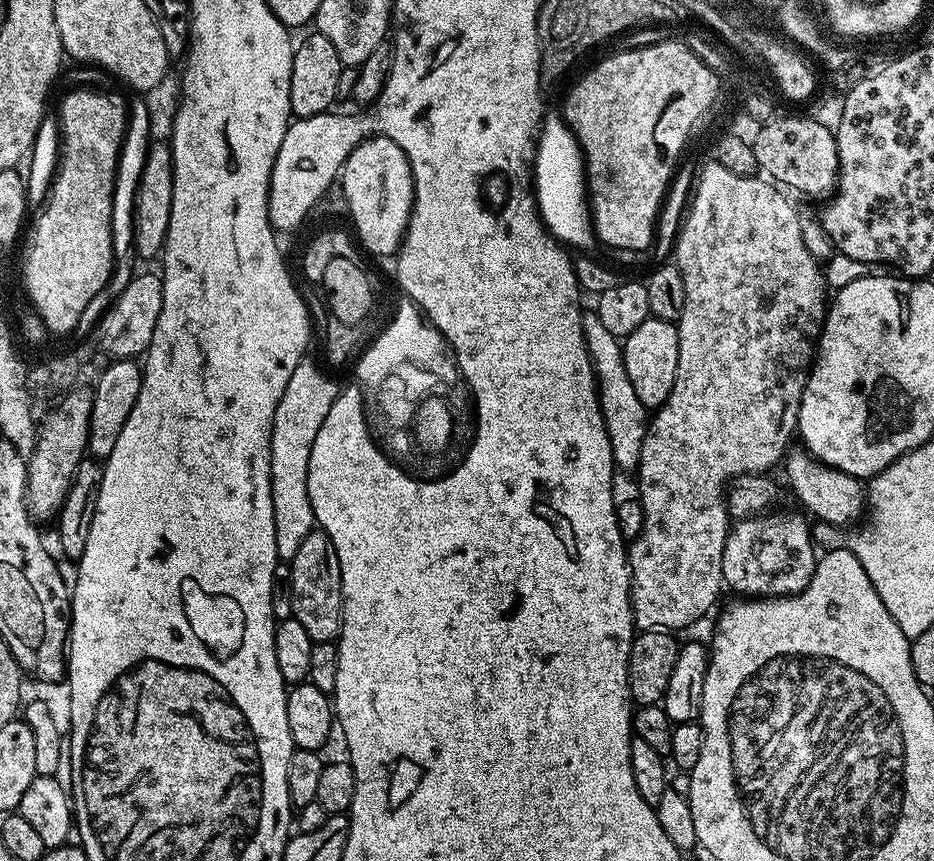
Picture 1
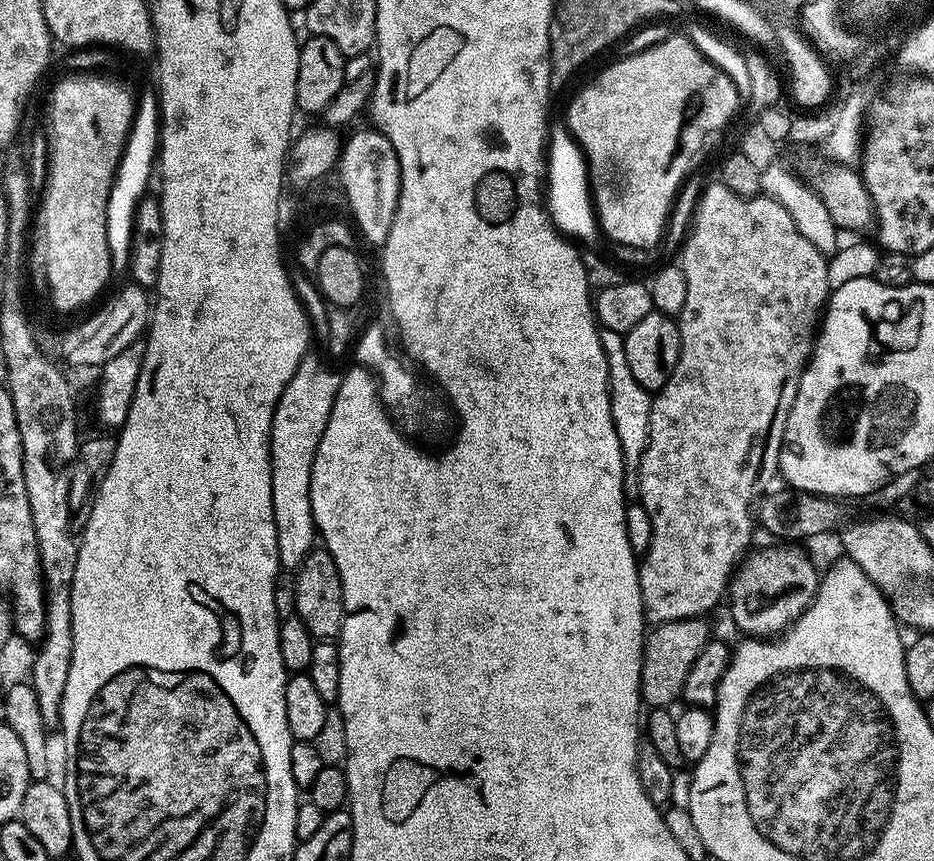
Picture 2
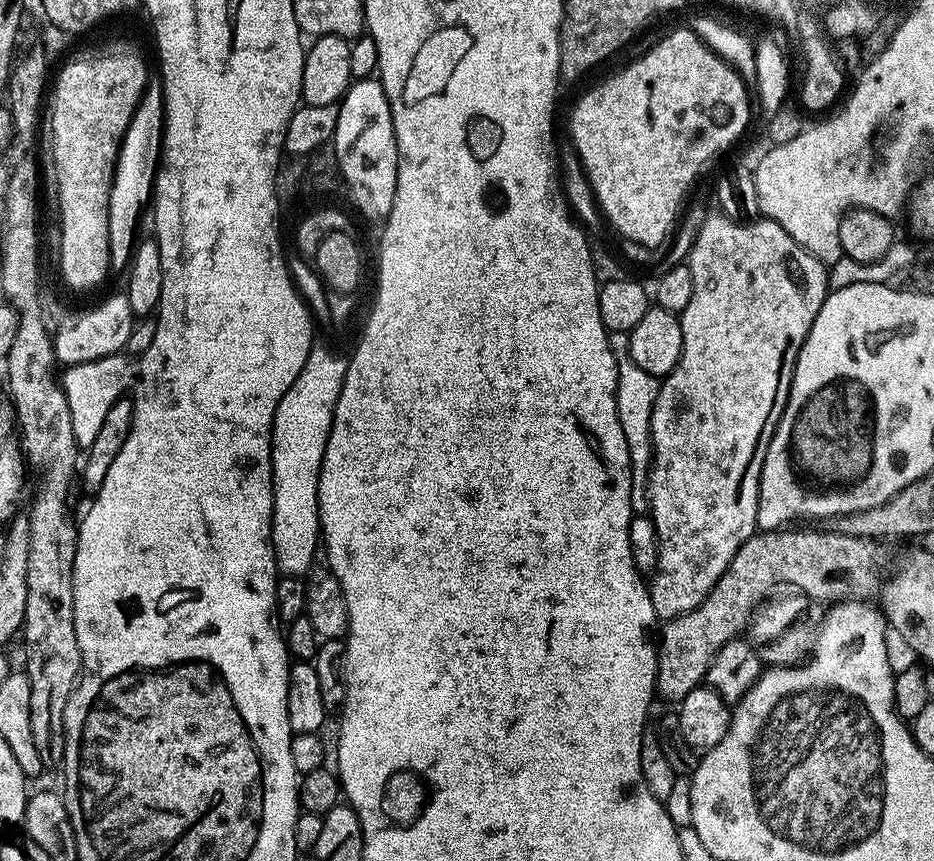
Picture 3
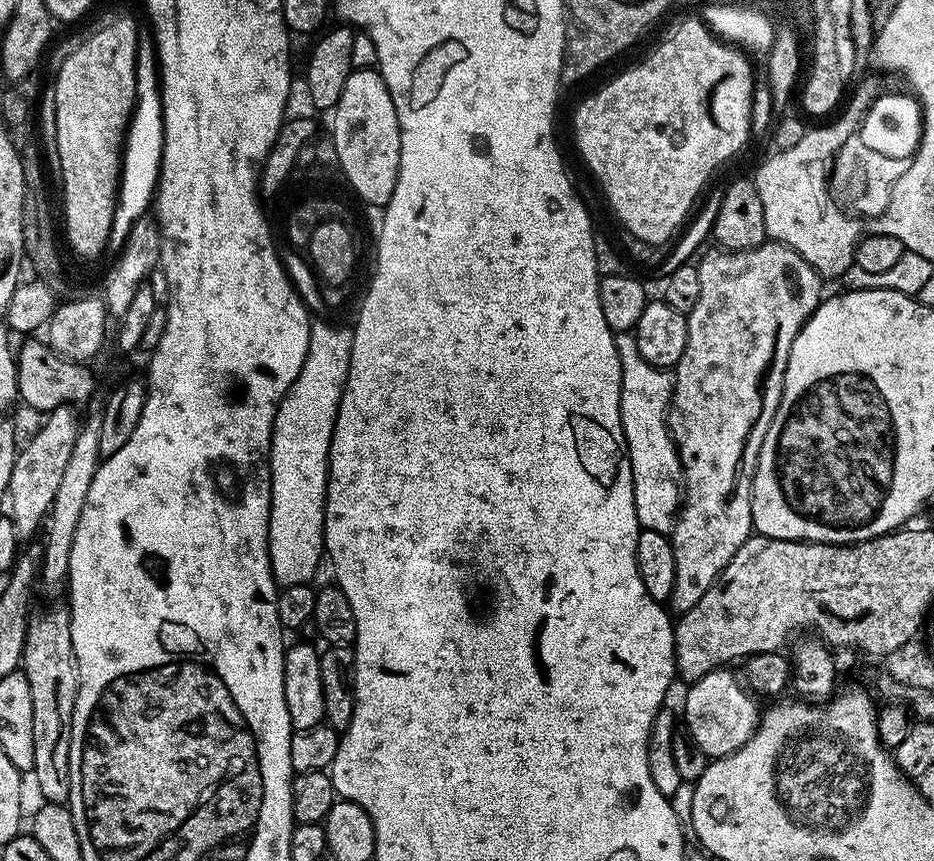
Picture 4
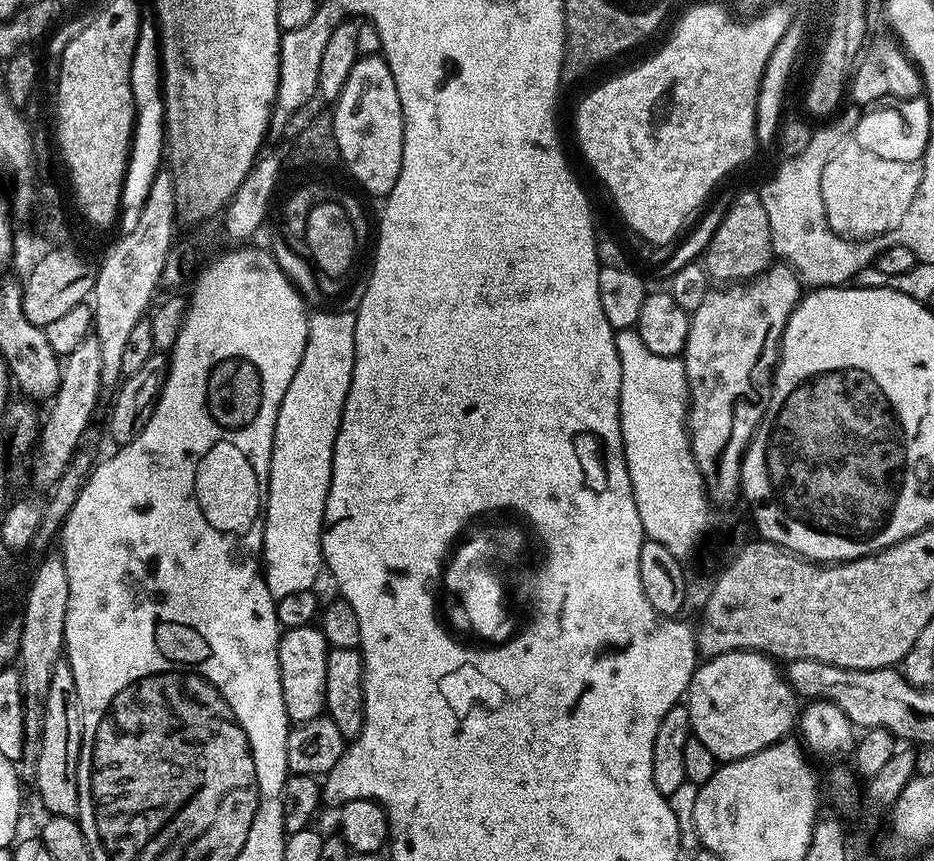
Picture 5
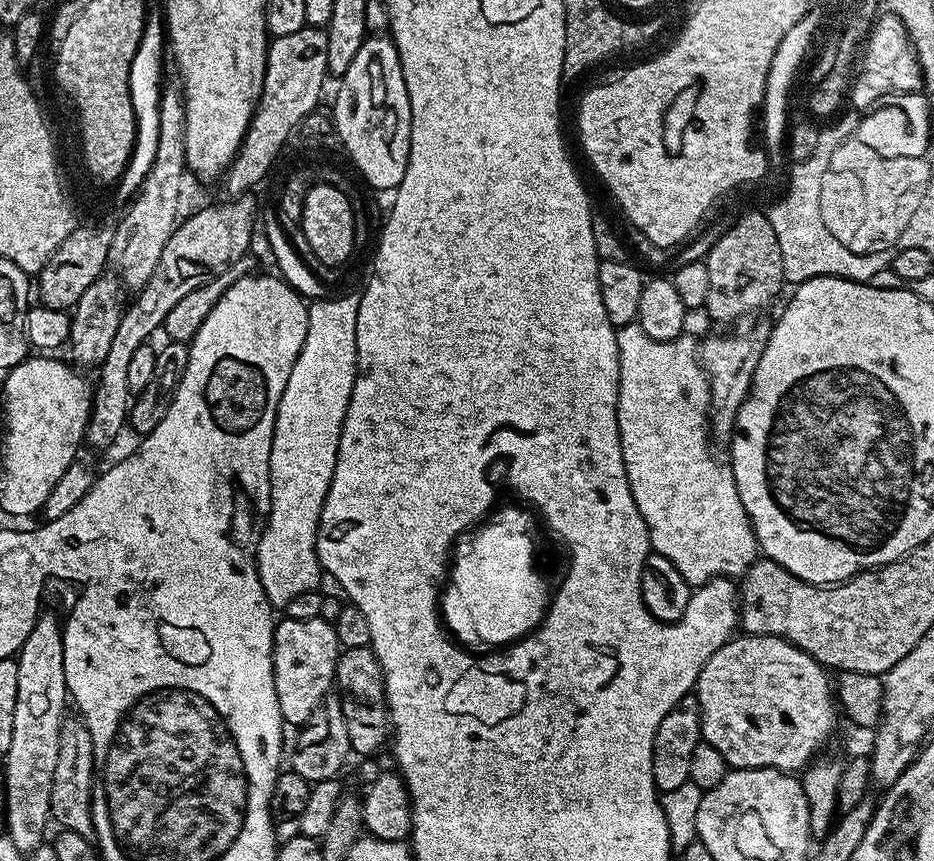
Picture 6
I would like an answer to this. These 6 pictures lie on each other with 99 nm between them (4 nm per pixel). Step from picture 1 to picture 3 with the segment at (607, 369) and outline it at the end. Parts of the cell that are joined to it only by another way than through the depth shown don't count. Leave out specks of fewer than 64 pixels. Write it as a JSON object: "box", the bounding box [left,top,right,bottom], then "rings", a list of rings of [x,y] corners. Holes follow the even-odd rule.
{"box":[608,332,661,514],"rings":[[[609,332],[608,345],[616,359],[618,370],[618,382],[616,383],[616,409],[618,410],[618,422],[622,426],[622,434],[626,434],[626,446],[630,454],[630,466],[632,467],[632,485],[630,486],[630,502],[632,511],[636,514],[644,514],[648,507],[648,469],[652,467],[652,431],[650,430],[650,418],[654,410],[654,402],[658,398],[658,390],[661,381],[657,377],[646,374],[628,349],[628,333]]]}

